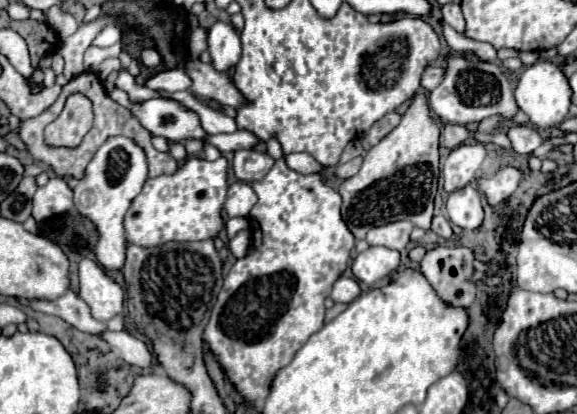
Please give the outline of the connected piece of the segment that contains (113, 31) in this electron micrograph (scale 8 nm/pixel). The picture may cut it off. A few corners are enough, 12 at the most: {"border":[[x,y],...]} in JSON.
{"border":[[117,25],[107,27],[95,37],[93,45],[111,47],[123,37]]}

